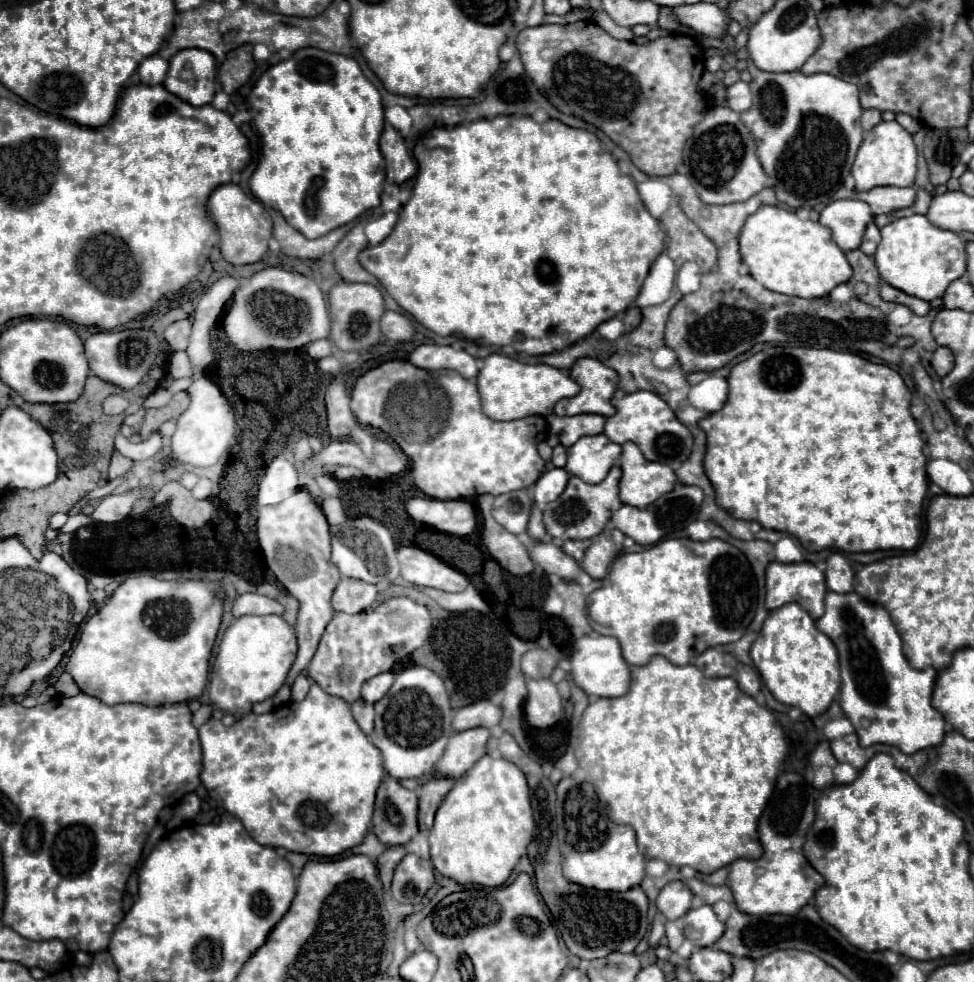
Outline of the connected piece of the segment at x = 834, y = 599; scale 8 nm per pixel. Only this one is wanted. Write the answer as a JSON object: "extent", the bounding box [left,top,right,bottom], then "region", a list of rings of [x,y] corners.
{"extent":[816,592,946,754],"region":[[[828,592],[824,602],[826,612],[816,620],[816,628],[824,632],[838,650],[842,670],[840,706],[852,722],[860,746],[890,744],[904,754],[914,754],[940,744],[946,732],[944,718],[930,704],[936,670],[910,668],[902,654],[902,640],[888,612],[878,604],[864,600],[856,592]]]}

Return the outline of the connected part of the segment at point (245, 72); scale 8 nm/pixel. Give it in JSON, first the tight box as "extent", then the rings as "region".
{"extent":[218,44,252,94],"region":[[[244,44],[238,46],[236,50],[226,54],[226,60],[222,62],[218,70],[218,78],[222,84],[222,90],[226,94],[236,92],[252,74],[252,46]]]}

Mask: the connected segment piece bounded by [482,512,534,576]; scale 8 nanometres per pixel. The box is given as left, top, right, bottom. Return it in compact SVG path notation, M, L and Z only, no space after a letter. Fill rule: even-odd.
M482 514L484 516L484 530L482 530L482 540L488 548L488 552L500 562L504 570L508 570L514 576L526 576L534 570L534 562L530 560L524 544L518 540L518 536L510 534L504 530L492 514Z

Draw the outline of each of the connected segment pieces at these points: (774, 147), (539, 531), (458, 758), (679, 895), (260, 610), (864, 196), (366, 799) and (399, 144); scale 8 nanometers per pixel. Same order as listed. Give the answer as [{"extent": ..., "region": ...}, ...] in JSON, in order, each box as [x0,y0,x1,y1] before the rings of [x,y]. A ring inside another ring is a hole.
[{"extent":[740,66,862,208],"region":[[[748,66],[752,74],[752,108],[742,112],[740,118],[744,126],[752,132],[756,140],[756,156],[776,192],[776,198],[790,208],[814,208],[818,204],[828,204],[840,184],[842,184],[842,170],[854,162],[856,150],[862,142],[862,128],[860,128],[860,114],[862,108],[858,104],[858,88],[848,84],[830,74],[802,74],[796,72],[762,72],[754,66]]]},{"extent":[528,506,550,540],"region":[[[532,506],[532,510],[530,510],[528,536],[530,536],[532,540],[550,540],[548,534],[546,534],[546,530],[544,530],[544,524],[542,524],[542,512],[540,512],[536,506]]]},{"extent":[434,728,490,778],"region":[[[470,728],[464,732],[454,732],[446,746],[444,756],[436,764],[434,776],[450,776],[460,778],[466,770],[470,770],[484,754],[484,746],[490,738],[488,728]]]},{"extent":[656,880,692,920],"region":[[[680,880],[668,882],[656,898],[656,906],[666,916],[666,920],[676,920],[684,916],[690,910],[690,904],[692,904],[692,892]]]},{"extent":[232,594,284,618],"region":[[[242,594],[234,600],[234,606],[232,606],[234,618],[246,616],[246,614],[282,614],[282,612],[284,612],[282,604],[260,594]]]},{"extent":[856,186,916,216],"region":[[[878,186],[878,188],[856,194],[858,200],[864,200],[872,208],[874,216],[906,208],[906,206],[910,206],[914,202],[914,196],[916,196],[916,192],[914,192],[912,186],[908,186],[908,188]]]},{"extent":[200,684,384,856],"region":[[[312,684],[302,702],[290,702],[262,716],[248,714],[230,728],[220,720],[210,718],[200,728],[200,742],[204,754],[202,784],[208,794],[224,806],[224,810],[244,824],[258,844],[302,854],[338,856],[364,840],[384,768],[380,750],[358,728],[350,704],[342,698],[330,696],[320,690],[318,684]],[[296,834],[308,836],[310,844],[300,846]]]},{"extent":[380,122,416,184],"region":[[[388,122],[380,138],[380,152],[386,160],[386,180],[390,184],[404,184],[416,174],[416,160],[408,154],[404,138]]]}]

